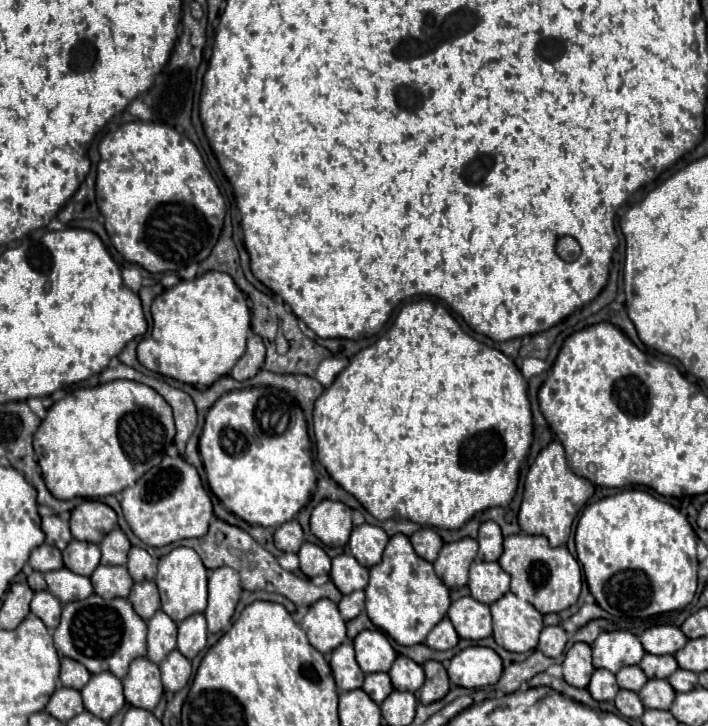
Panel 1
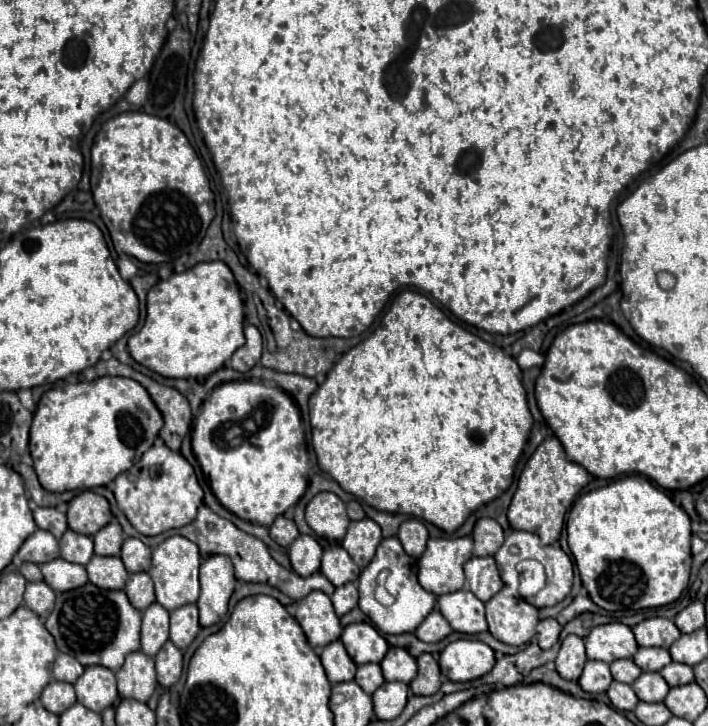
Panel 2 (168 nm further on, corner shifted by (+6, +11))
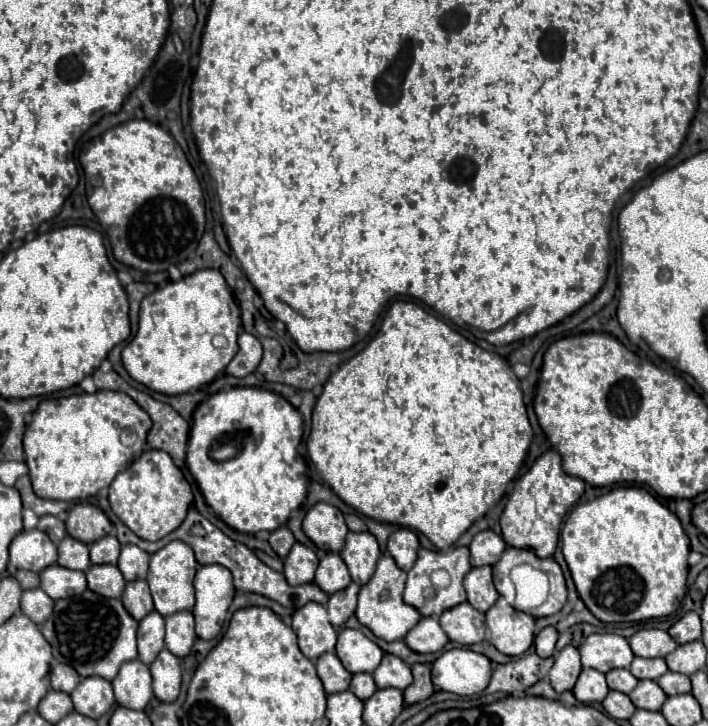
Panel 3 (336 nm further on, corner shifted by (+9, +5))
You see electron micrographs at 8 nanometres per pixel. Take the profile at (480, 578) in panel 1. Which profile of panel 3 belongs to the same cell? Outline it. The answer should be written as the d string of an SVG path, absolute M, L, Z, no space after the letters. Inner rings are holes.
M475 567L467 573L465 577L465 589L467 589L467 601L477 609L477 611L487 611L497 599L499 593L493 585L491 577L491 567Z

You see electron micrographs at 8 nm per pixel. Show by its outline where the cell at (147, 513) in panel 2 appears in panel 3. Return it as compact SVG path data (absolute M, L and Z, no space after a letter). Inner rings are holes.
M147 449L137 461L121 471L109 487L109 503L113 513L141 539L159 541L175 531L193 503L193 493L181 469L173 463L169 453Z

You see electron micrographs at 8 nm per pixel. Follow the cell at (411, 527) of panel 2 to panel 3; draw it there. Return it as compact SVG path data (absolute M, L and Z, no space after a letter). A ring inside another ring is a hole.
M397 529L389 535L387 551L395 559L397 567L403 571L409 571L417 559L419 541L417 535L411 529Z

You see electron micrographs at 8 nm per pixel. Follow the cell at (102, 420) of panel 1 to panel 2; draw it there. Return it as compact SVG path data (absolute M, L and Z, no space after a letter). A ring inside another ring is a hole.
M106 375L94 381L66 383L62 389L50 389L42 395L30 427L30 455L34 459L34 469L44 489L54 493L92 489L108 485L110 481L114 481L116 475L128 471L134 463L138 463L142 453L146 453L146 449L154 445L160 429L162 413L158 413L152 397L134 379Z

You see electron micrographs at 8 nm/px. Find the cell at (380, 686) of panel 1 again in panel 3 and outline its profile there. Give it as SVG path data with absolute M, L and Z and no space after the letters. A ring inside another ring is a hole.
M357 673L357 675L353 675L349 689L351 689L351 693L355 693L361 701L367 701L367 699L377 691L375 681L373 681L373 677L371 677L369 673Z

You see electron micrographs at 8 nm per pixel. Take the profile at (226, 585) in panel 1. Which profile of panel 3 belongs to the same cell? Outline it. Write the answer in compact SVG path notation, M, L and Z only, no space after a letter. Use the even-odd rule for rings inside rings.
M203 565L195 575L195 631L201 639L213 639L221 633L235 587L231 571L223 565Z

